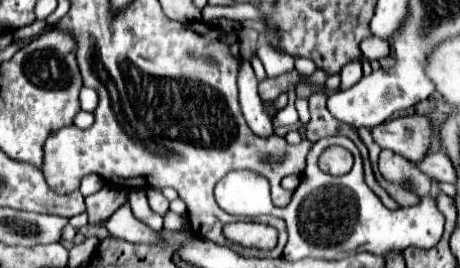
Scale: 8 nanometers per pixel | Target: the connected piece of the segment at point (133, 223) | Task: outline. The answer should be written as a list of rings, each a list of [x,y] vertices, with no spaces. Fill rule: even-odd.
[[[125,202],[119,210],[115,210],[115,214],[105,224],[115,238],[123,238],[127,242],[143,242],[143,244],[157,244],[159,242],[157,232],[133,216],[129,202]]]

